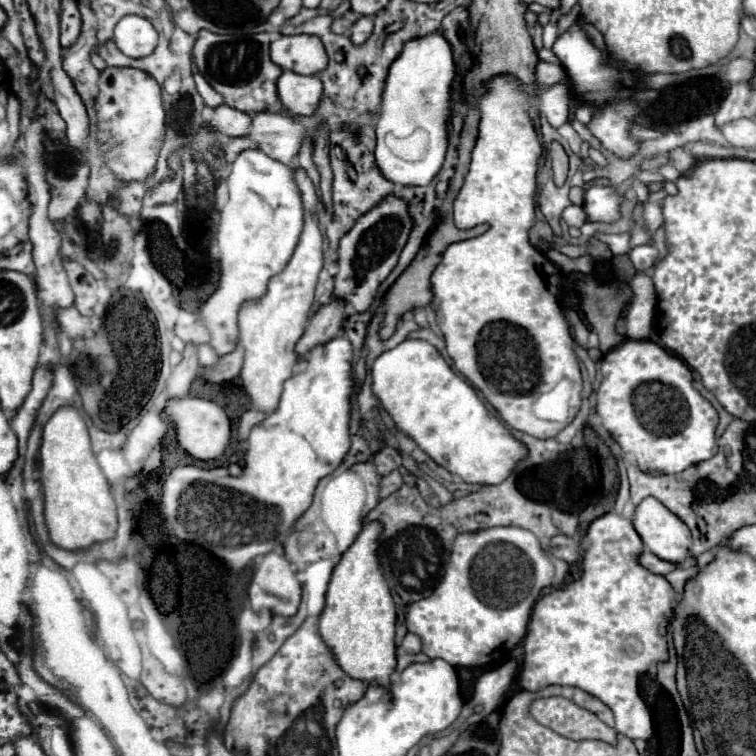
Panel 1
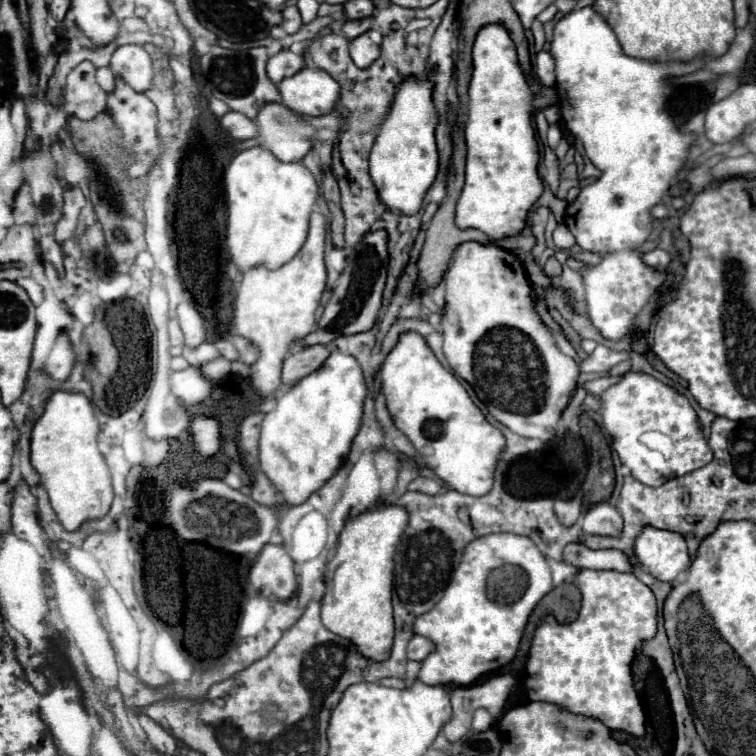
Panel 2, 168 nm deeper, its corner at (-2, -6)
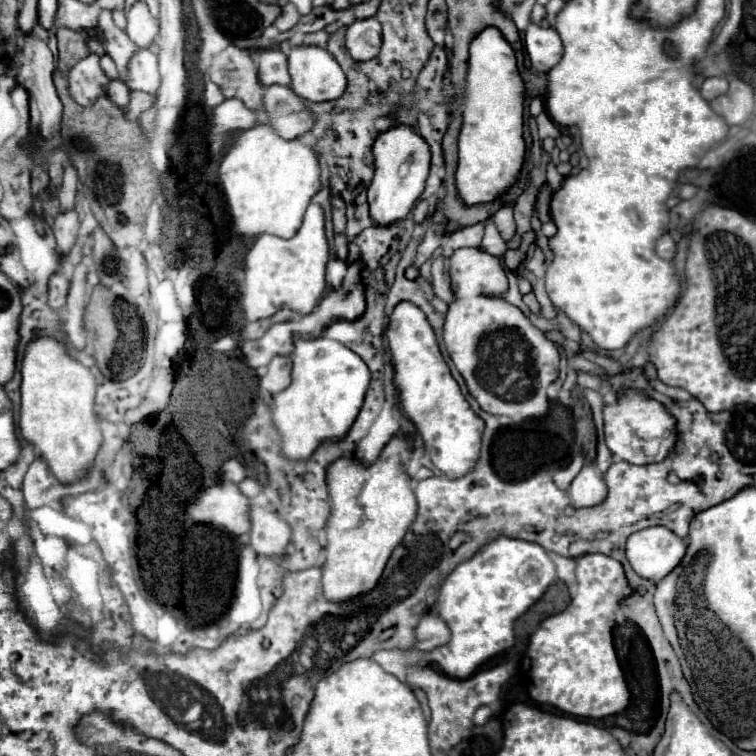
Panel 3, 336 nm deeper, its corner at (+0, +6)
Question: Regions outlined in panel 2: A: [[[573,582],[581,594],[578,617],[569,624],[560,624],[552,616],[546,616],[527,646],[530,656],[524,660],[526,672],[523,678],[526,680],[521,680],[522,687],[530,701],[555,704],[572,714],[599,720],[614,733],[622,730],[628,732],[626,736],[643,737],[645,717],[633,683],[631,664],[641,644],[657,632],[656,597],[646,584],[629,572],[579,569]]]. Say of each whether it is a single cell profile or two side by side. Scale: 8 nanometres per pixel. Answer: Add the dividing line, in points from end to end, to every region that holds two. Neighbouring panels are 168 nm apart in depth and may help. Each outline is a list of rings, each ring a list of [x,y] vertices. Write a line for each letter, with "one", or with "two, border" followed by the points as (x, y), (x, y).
A: one

